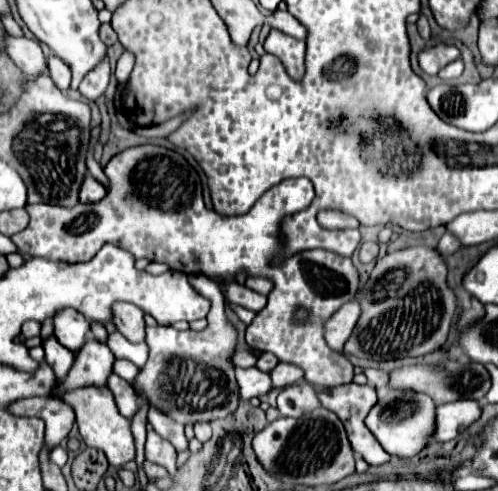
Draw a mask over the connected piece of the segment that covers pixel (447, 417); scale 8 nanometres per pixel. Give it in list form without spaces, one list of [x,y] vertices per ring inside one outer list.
[[[456,401],[456,403],[444,403],[436,407],[436,423],[434,433],[430,435],[432,441],[450,441],[458,433],[462,433],[468,425],[472,425],[480,417],[482,409],[476,401]]]

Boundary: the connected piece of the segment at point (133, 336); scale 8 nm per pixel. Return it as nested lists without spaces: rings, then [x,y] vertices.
[[[116,303],[114,325],[132,343],[144,343],[146,323],[144,323],[144,311],[140,307],[132,303]]]

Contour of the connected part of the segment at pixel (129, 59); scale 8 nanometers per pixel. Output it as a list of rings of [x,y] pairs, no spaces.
[[[124,51],[124,53],[122,53],[122,57],[118,59],[118,65],[116,65],[116,79],[118,79],[118,83],[120,83],[120,85],[130,77],[132,67],[134,67],[134,53]]]

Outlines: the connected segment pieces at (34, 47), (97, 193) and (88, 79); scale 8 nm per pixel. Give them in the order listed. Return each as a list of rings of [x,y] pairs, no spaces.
[[[8,37],[6,39],[8,55],[10,59],[24,71],[28,79],[36,79],[38,75],[48,71],[46,57],[42,53],[42,47],[38,41],[28,39],[28,37]]]
[[[86,175],[84,179],[84,187],[80,191],[80,203],[98,203],[100,199],[106,197],[106,189],[102,183],[98,183],[94,177]]]
[[[104,61],[104,63],[100,63],[100,67],[94,67],[94,69],[82,79],[78,91],[80,91],[86,99],[96,101],[98,97],[104,95],[108,83],[110,83],[110,65],[108,65],[108,61]]]

